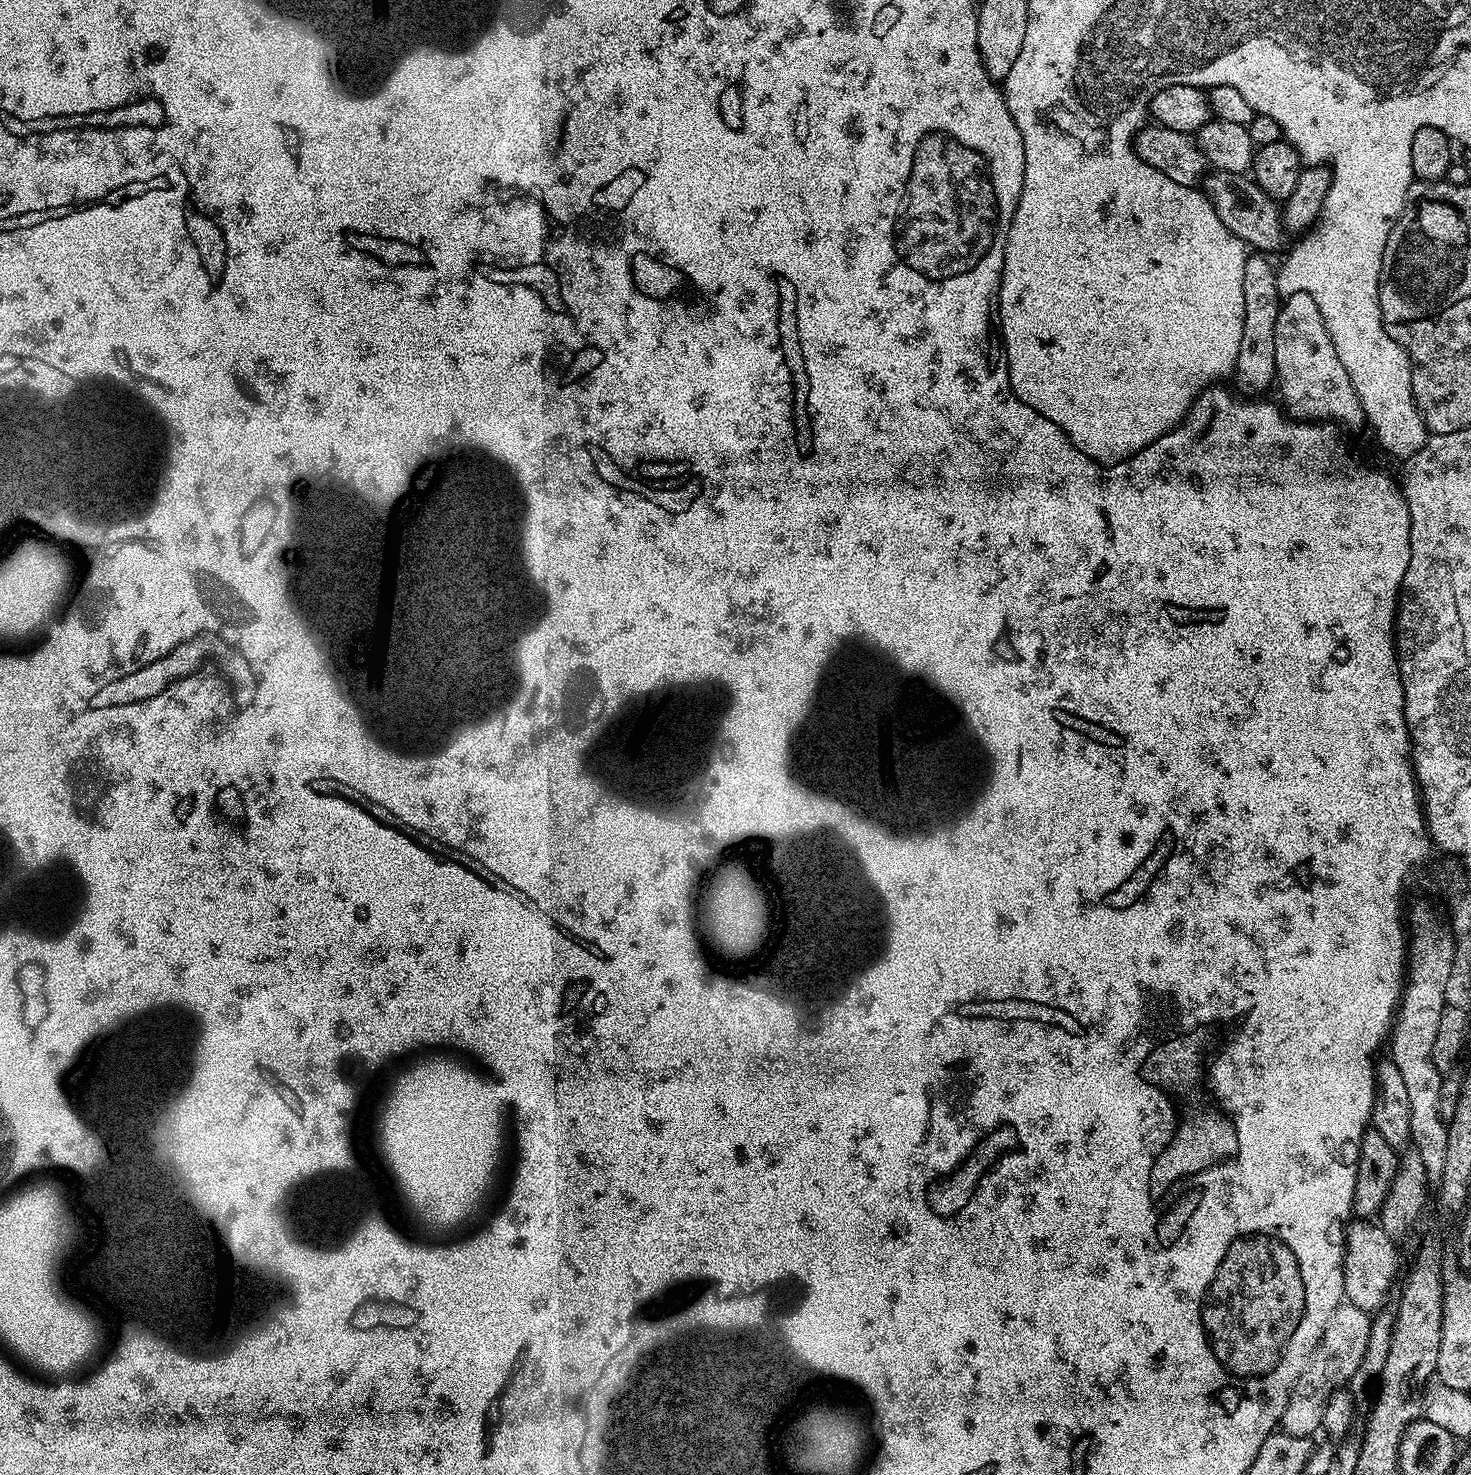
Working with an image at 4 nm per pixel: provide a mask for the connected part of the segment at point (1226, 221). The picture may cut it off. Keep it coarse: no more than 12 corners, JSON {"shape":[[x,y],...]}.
{"shape":[[1212,170],[1222,226],[1260,254],[1285,247],[1281,205],[1251,175]]}

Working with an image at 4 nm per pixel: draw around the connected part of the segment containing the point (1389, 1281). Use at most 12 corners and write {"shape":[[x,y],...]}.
{"shape":[[1379,1223],[1347,1225],[1347,1303],[1377,1313],[1398,1274],[1395,1239]]}

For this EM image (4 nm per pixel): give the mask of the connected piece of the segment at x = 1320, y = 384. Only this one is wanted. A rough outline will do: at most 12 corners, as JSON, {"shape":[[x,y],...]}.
{"shape":[[1310,294],[1283,297],[1275,383],[1291,419],[1364,420]]}

